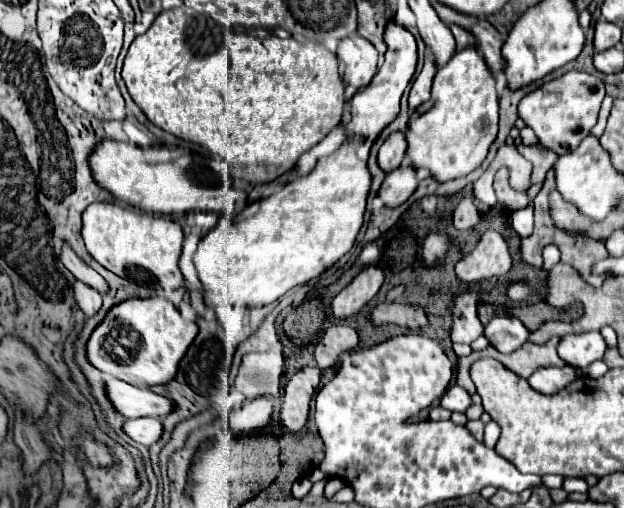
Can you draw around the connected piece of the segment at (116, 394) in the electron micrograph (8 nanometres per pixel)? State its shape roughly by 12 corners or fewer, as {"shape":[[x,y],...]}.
{"shape":[[109,379],[113,407],[127,419],[163,419],[175,407],[151,389]]}

